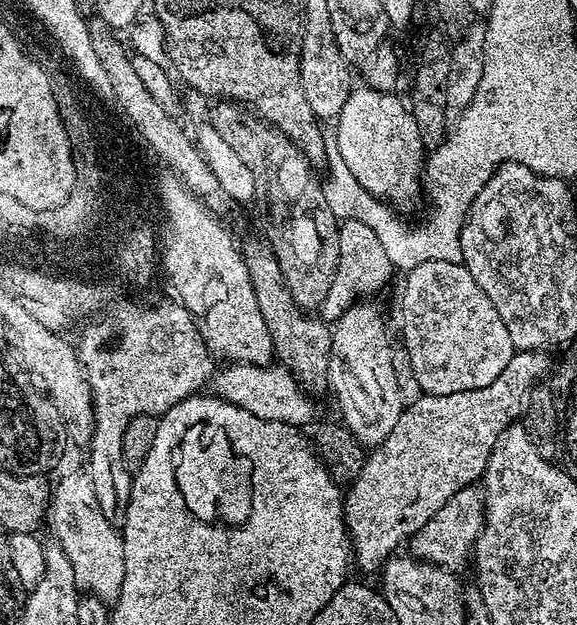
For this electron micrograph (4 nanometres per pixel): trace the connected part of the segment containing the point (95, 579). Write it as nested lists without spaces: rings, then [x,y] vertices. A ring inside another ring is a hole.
[[[84,470],[73,471],[62,477],[51,491],[47,523],[53,526],[55,542],[67,553],[71,570],[75,573],[78,592],[99,597],[102,603],[112,604],[123,589],[123,541],[121,531],[103,517],[99,501],[95,497],[95,485],[91,485]]]

